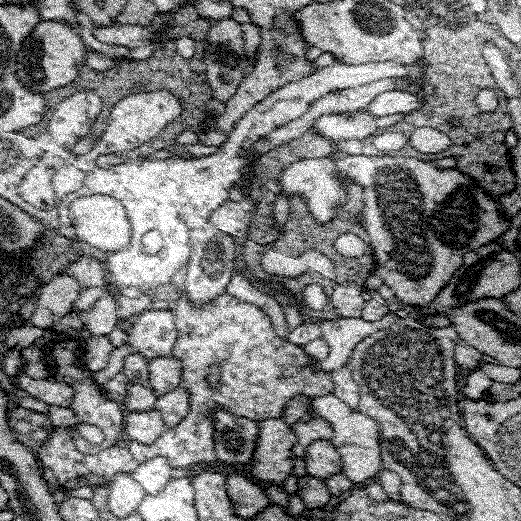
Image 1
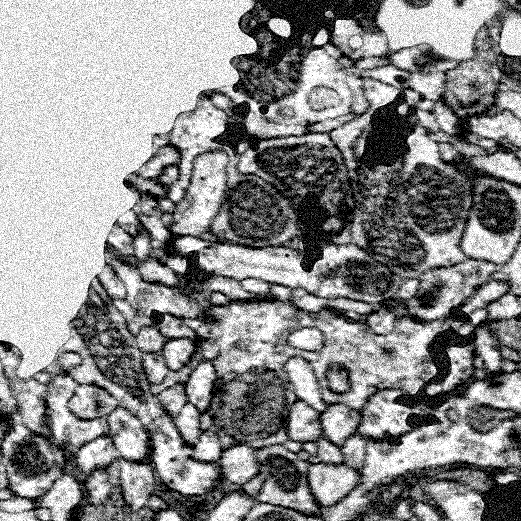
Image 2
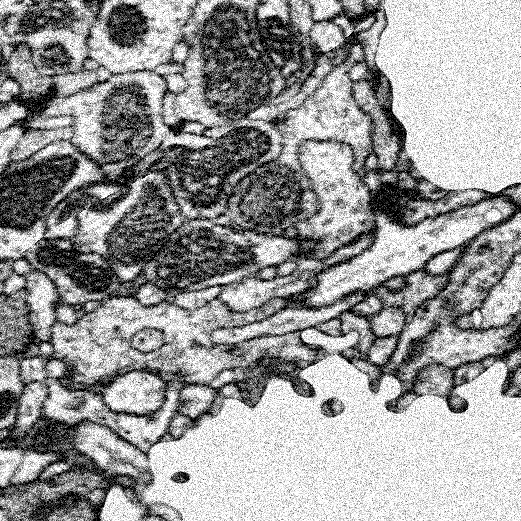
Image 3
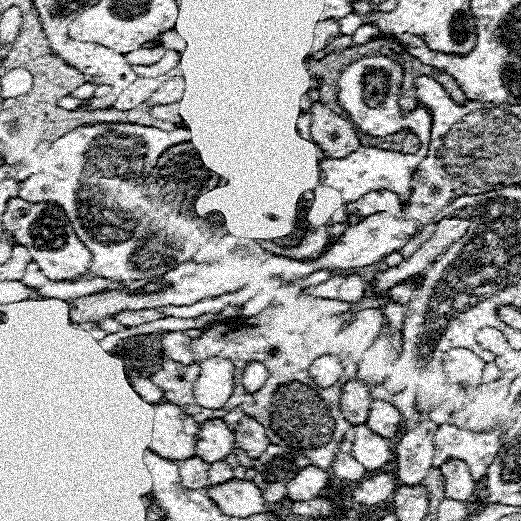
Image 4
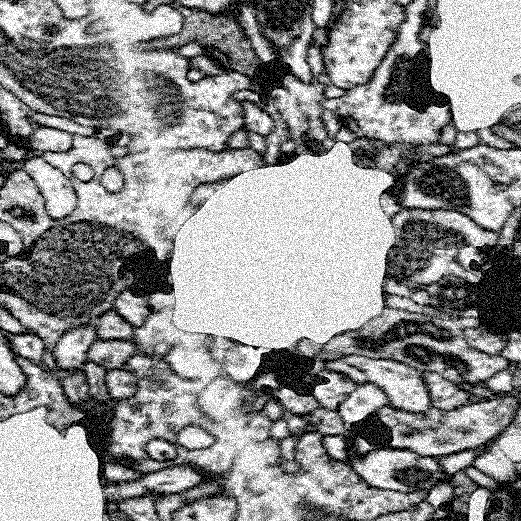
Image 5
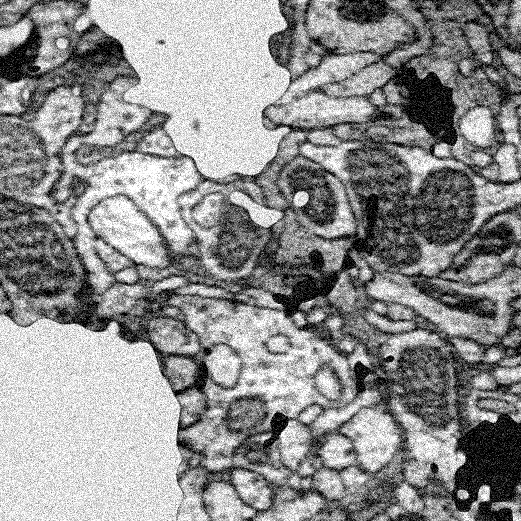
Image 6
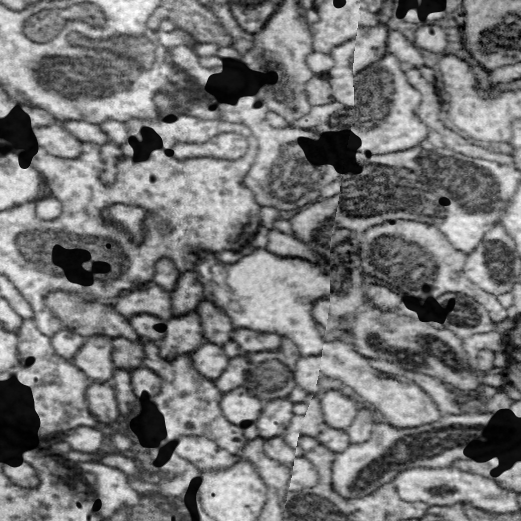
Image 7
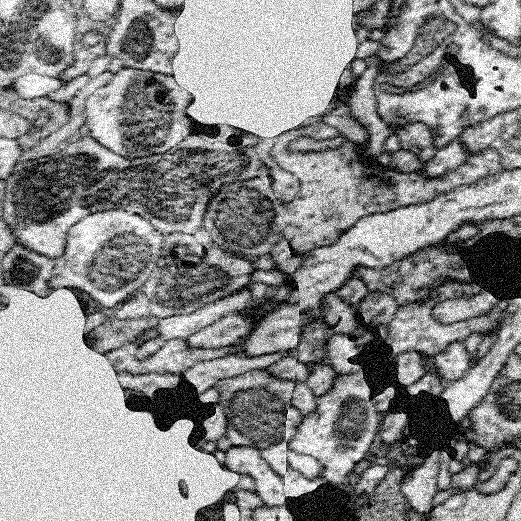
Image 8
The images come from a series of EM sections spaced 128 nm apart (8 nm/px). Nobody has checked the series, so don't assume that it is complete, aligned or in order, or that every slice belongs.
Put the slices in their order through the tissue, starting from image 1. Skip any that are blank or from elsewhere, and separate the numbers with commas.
1, 6, 4, 2, 3, 8, 7, 5

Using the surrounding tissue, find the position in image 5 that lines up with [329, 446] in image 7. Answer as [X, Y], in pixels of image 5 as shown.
[318, 438]

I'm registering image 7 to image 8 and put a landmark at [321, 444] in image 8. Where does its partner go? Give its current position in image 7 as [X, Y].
[202, 440]

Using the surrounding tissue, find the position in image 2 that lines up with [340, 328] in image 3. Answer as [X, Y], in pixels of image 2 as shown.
[195, 338]

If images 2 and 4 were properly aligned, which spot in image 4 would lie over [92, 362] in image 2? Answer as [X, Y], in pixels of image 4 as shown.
[439, 359]

